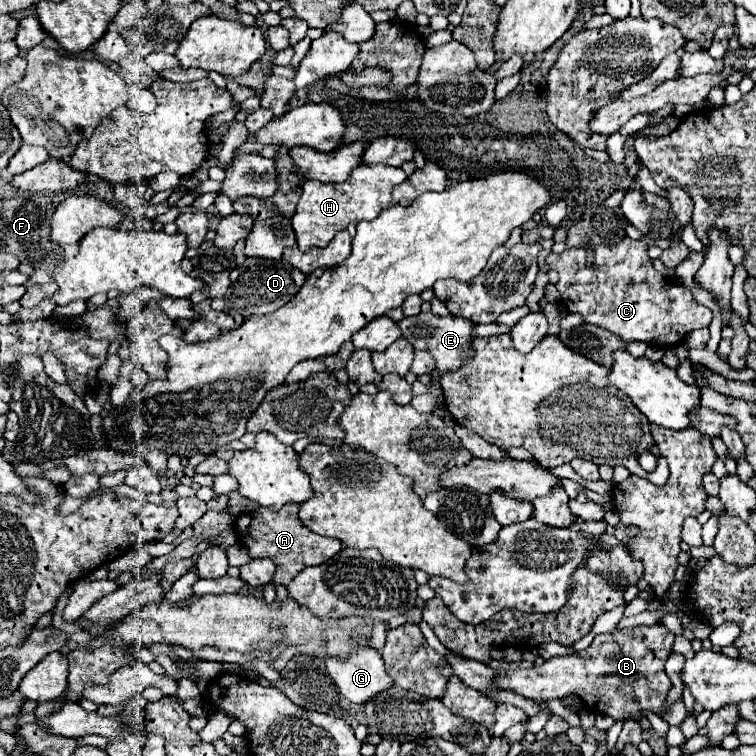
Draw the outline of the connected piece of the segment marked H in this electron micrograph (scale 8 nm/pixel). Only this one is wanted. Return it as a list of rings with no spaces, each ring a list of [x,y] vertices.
[[[358,166],[352,170],[350,178],[338,184],[322,184],[316,180],[304,182],[304,192],[298,202],[296,214],[292,216],[292,226],[296,232],[298,248],[300,250],[312,250],[312,248],[324,248],[338,230],[344,230],[350,222],[362,222],[362,220],[374,220],[382,210],[388,206],[394,206],[392,200],[392,188],[406,180],[406,174],[402,168],[390,168],[390,166]]]

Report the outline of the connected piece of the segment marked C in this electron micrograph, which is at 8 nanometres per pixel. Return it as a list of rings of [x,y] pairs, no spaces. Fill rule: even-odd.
[[[626,236],[618,246],[612,246],[612,248],[598,246],[594,250],[594,260],[590,264],[586,264],[584,248],[568,248],[562,254],[552,252],[546,258],[546,264],[548,268],[554,268],[558,272],[556,288],[560,292],[562,308],[570,314],[580,314],[588,324],[594,324],[618,334],[626,342],[638,340],[650,346],[674,346],[674,344],[680,344],[692,330],[708,328],[714,318],[712,310],[698,304],[688,288],[672,284],[668,278],[662,278],[662,274],[654,270],[646,250],[648,246],[644,242],[632,240]]]

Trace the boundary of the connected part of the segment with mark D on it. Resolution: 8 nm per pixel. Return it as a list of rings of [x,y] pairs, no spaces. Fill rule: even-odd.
[[[246,258],[246,262],[232,272],[232,284],[230,284],[228,292],[222,298],[212,300],[212,308],[226,312],[230,316],[240,314],[240,316],[248,318],[256,312],[256,306],[268,306],[268,304],[284,306],[284,304],[288,304],[298,294],[304,280],[306,280],[306,276],[300,270],[288,266],[282,260]]]

